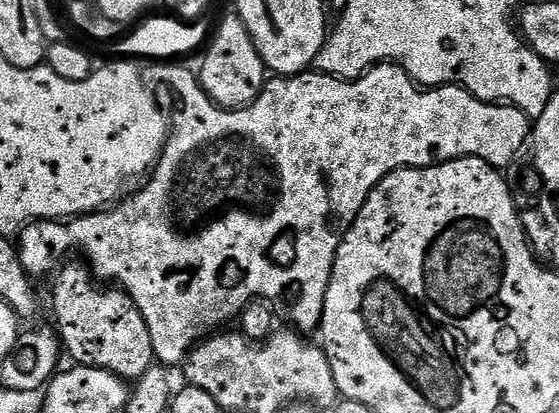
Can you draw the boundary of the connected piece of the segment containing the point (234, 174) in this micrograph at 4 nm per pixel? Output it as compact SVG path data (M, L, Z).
M381 62L369 68L359 80L341 80L338 76L329 76L319 70L305 70L299 76L272 78L265 83L260 97L253 100L251 104L245 104L243 108L221 108L219 104L213 102L204 93L195 71L187 72L184 68L164 68L157 74L156 80L160 84L165 84L169 94L172 95L172 116L170 112L168 141L164 143L164 150L160 153L156 167L143 181L145 184L141 186L140 193L133 200L125 199L107 210L90 212L86 216L77 216L67 222L37 220L19 233L18 251L22 266L29 276L39 278L46 275L48 271L51 273L59 269L65 263L64 255L67 252L76 252L81 248L85 256L83 259L97 281L115 282L136 303L152 335L156 360L165 366L183 365L188 353L196 347L201 337L207 338L217 330L223 329L227 325L224 324L227 320L235 321L244 307L254 300L268 301L283 319L285 316L292 323L289 325L295 326L301 333L315 333L319 329L320 319L324 313L324 299L332 277L332 263L340 240L347 234L349 226L356 221L357 214L370 198L372 191L385 178L400 168L430 168L433 164L461 160L464 156L477 156L491 164L493 168L504 170L517 163L519 156L516 155L520 151L521 153L525 151L530 140L530 117L521 108L514 108L511 104L480 100L477 96L471 96L465 88L455 84L446 84L435 90L422 90L421 85L408 75L405 68L391 62Z

